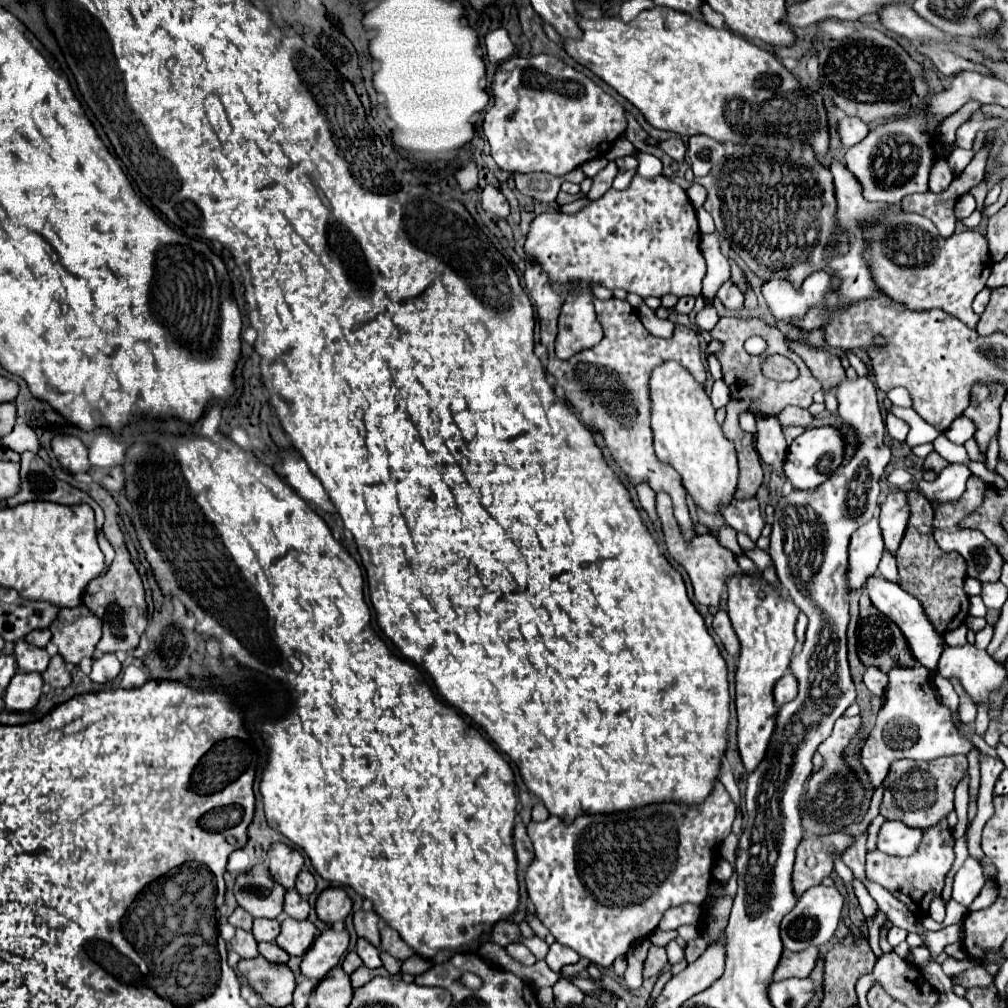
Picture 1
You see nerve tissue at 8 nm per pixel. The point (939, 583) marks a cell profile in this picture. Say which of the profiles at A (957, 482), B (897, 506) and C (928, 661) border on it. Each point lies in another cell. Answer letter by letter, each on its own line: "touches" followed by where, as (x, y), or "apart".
A: touches (926, 497)
B: touches (906, 523)
C: touches (922, 608)

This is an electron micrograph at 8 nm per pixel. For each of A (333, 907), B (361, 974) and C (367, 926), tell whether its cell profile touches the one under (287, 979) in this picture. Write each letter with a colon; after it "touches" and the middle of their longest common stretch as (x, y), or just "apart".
A: apart
B: apart
C: apart

